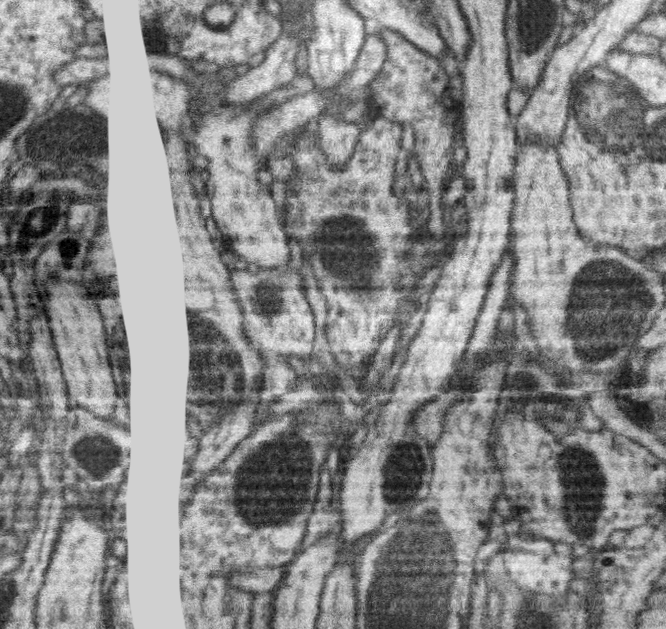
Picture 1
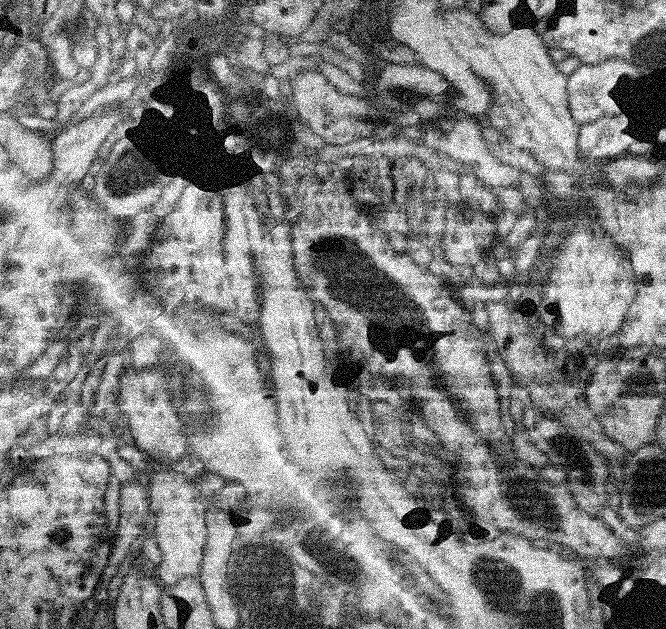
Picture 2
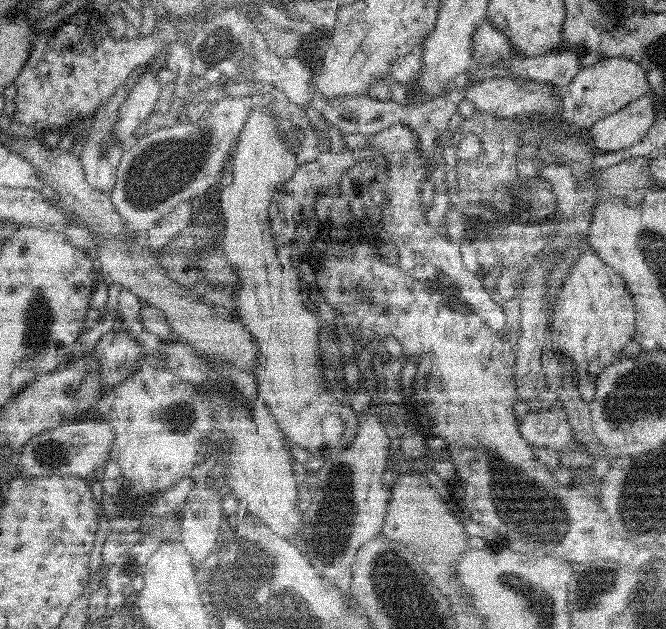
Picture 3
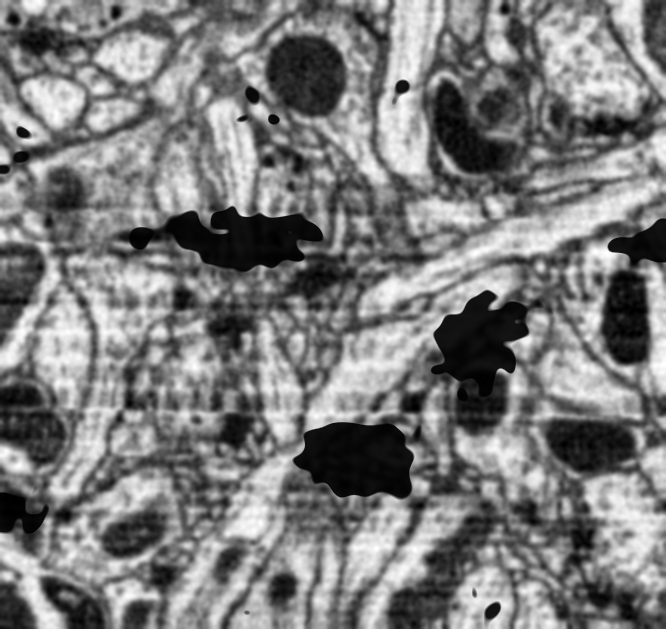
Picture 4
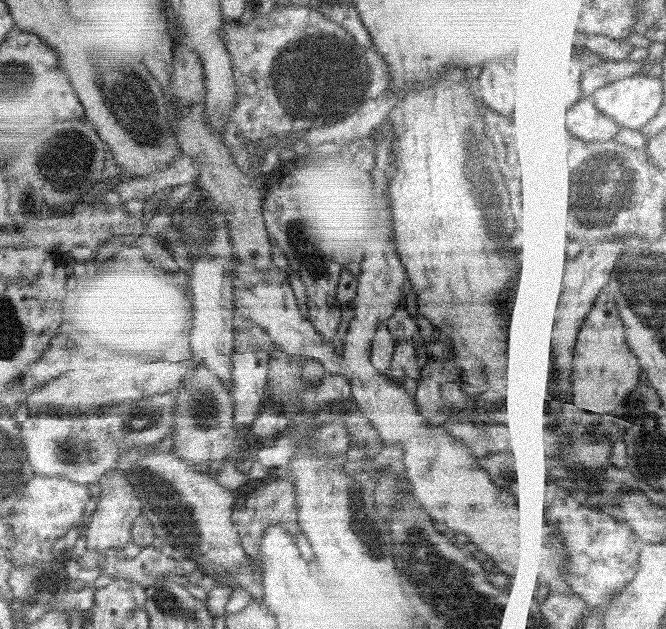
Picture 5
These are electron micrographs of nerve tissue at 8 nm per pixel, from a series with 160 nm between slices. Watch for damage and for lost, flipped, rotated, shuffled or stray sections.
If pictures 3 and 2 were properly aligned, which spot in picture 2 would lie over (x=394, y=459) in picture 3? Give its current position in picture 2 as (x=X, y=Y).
(x=395, y=459)

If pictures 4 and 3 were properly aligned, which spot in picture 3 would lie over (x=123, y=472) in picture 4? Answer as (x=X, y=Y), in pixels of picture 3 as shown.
(x=545, y=459)

